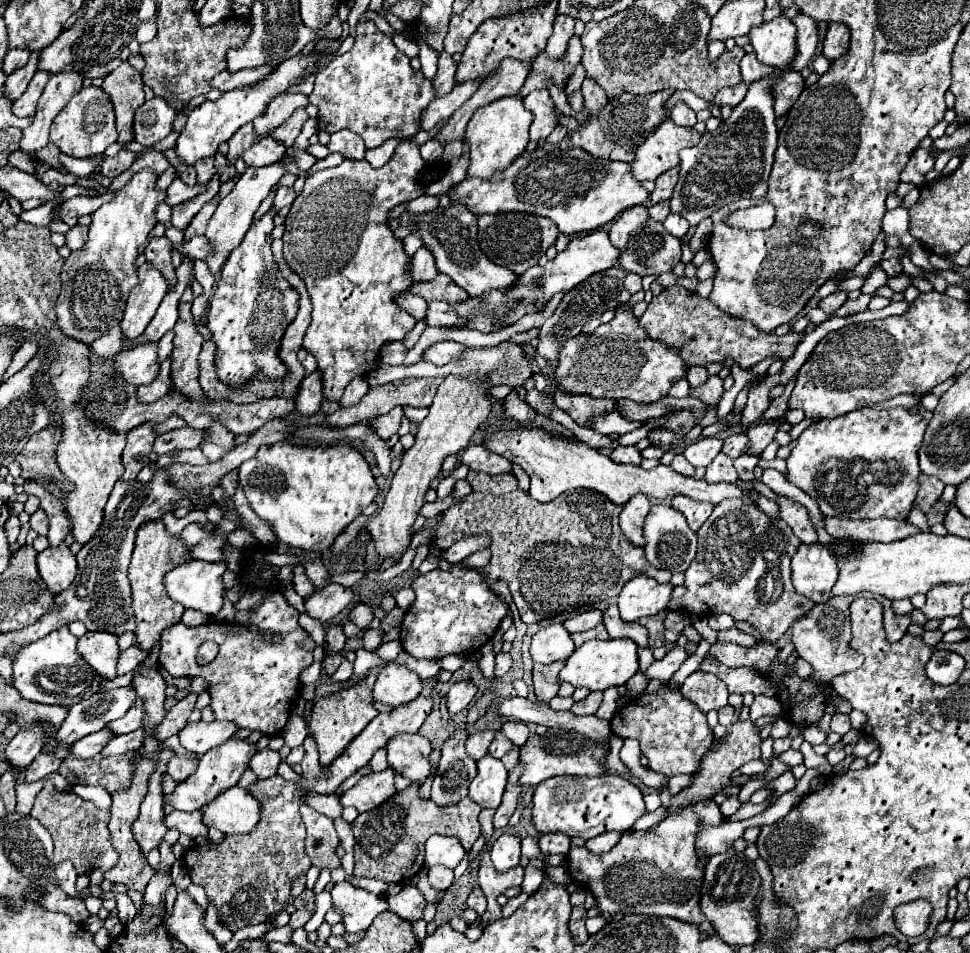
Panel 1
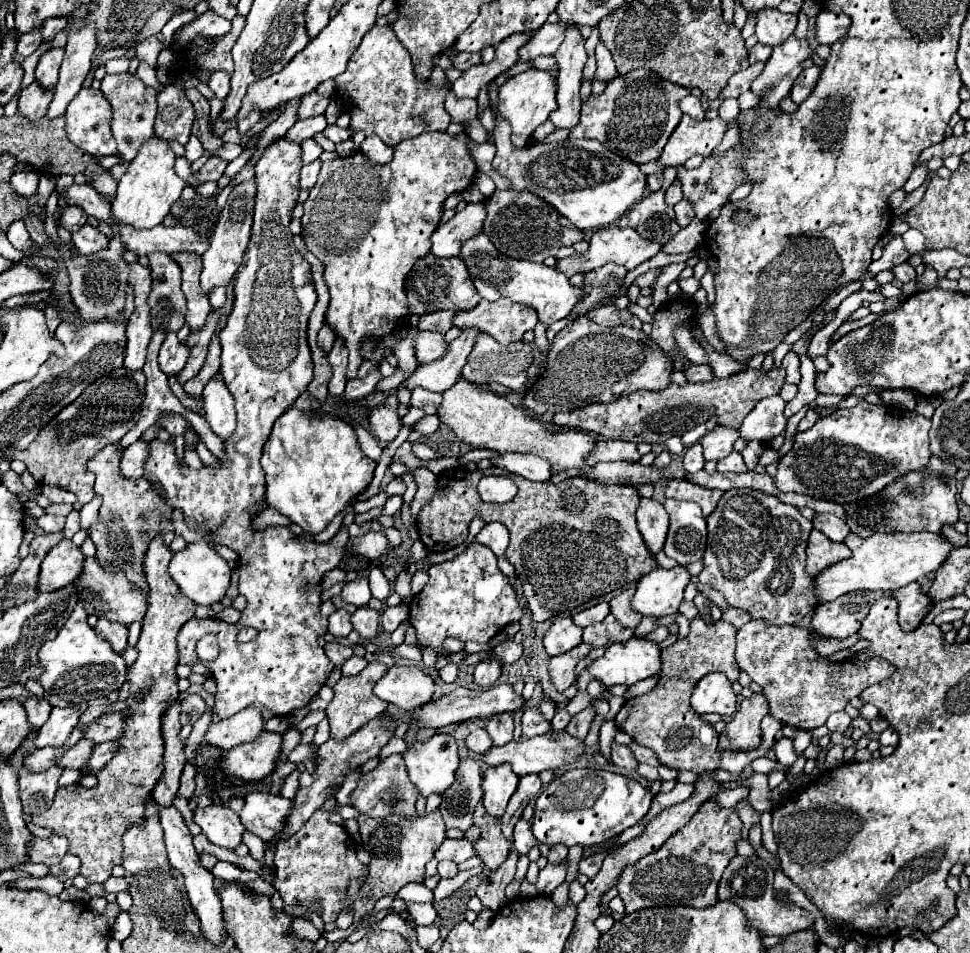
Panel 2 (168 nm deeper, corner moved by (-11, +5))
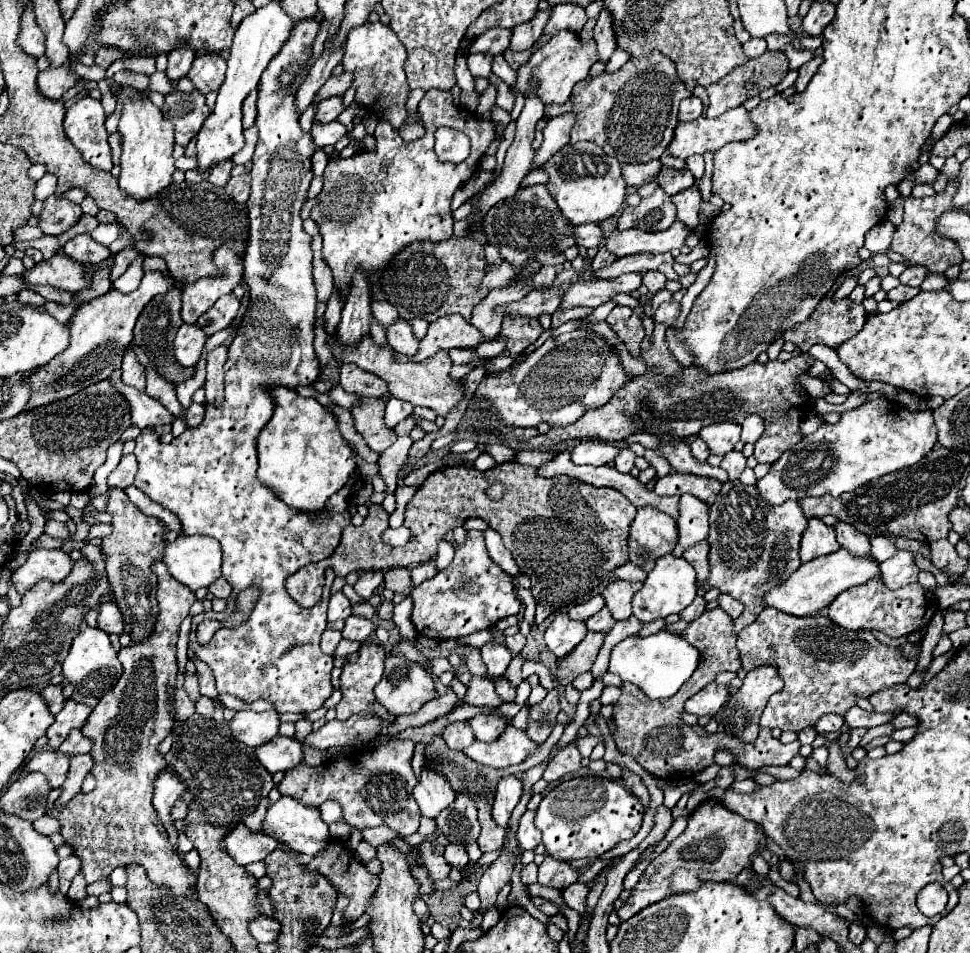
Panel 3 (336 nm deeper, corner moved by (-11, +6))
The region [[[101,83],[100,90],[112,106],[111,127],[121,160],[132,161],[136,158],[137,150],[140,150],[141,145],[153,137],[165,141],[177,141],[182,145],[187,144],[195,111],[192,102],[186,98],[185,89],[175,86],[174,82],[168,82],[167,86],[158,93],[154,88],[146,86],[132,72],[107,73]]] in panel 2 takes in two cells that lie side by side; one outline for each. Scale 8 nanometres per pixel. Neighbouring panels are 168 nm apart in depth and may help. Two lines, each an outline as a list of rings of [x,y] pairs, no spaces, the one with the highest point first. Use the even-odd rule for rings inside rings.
[[[124,72],[120,74],[106,74],[101,80],[100,90],[112,106],[112,133],[116,138],[117,152],[121,160],[132,161],[136,158],[137,150],[140,150],[143,143],[155,137],[154,124],[157,113],[158,92],[146,86],[136,74]]]
[[[168,82],[157,95],[157,113],[153,127],[155,138],[187,144],[194,117],[194,107],[186,98],[185,89],[175,86],[174,82]]]

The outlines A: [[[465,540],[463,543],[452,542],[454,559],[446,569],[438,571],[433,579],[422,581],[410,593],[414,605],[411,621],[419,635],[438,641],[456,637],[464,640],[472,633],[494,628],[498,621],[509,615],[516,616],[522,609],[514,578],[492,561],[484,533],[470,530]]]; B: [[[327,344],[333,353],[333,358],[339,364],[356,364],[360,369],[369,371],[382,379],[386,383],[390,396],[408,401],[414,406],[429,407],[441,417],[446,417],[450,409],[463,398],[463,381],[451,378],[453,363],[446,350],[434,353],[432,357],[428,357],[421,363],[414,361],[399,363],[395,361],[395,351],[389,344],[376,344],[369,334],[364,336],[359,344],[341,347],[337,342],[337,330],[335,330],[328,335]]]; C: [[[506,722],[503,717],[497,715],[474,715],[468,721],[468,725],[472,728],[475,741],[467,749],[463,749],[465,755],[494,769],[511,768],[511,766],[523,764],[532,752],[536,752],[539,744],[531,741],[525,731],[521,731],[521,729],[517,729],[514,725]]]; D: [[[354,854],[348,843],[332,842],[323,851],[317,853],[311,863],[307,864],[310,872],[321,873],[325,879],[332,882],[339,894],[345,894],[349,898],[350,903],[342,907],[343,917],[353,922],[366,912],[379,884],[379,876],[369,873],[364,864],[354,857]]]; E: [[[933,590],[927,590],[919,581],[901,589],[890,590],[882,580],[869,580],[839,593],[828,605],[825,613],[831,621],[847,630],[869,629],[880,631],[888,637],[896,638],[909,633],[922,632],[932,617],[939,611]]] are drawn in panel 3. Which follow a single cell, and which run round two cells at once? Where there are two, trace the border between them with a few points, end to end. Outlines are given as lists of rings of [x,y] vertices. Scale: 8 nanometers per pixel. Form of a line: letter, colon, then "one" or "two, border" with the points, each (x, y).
A: one
B: one
C: two, border (508, 723), (494, 740), (475, 740)
D: one
E: one

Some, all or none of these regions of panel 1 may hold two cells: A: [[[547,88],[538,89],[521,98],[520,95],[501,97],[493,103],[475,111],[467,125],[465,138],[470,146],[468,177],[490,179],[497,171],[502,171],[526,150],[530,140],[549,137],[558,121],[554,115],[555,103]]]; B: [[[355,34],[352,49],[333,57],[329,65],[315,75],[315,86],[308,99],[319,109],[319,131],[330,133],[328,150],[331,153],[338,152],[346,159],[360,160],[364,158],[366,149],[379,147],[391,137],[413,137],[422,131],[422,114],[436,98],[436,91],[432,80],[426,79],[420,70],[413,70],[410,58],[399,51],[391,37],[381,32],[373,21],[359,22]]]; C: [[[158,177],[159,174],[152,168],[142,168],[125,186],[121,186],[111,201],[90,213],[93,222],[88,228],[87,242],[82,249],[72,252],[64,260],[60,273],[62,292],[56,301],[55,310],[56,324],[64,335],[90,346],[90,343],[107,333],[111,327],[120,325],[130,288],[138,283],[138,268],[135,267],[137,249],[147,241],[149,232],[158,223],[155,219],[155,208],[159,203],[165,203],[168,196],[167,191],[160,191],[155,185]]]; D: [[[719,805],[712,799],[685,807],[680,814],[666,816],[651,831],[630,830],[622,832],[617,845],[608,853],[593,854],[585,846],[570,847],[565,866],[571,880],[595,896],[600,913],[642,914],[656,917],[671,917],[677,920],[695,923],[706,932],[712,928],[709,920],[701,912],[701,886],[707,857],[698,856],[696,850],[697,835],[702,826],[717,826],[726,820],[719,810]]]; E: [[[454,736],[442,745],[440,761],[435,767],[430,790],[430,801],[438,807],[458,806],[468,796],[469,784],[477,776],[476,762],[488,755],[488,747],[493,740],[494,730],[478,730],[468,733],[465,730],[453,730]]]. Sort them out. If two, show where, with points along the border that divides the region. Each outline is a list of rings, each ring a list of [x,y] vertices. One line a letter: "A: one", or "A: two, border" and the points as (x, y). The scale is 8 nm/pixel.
A: two, border (523, 98), (524, 106), (533, 116), (529, 128), (530, 139)
B: two, border (330, 134), (336, 130), (351, 130), (361, 139), (366, 148)
C: one
D: one
E: two, border (468, 733), (464, 741), (464, 751), (470, 758), (476, 761)

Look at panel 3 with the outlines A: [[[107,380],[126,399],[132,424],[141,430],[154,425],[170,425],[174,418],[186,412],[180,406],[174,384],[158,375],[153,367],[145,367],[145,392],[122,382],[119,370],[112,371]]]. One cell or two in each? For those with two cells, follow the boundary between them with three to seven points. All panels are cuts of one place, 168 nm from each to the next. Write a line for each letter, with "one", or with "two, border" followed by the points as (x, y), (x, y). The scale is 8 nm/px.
A: two, border (145, 391), (148, 395), (158, 400), (175, 417)

